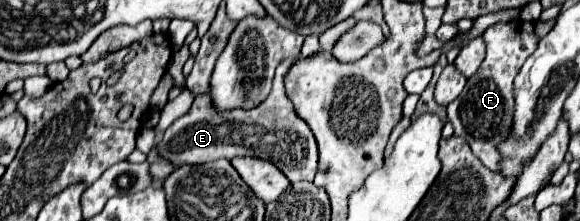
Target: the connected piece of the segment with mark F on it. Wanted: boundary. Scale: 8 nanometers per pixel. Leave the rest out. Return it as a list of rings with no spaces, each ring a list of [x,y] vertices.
[[[524,20],[492,24],[486,28],[482,38],[486,44],[486,58],[478,72],[468,78],[462,94],[448,106],[448,118],[454,126],[454,136],[464,138],[470,144],[474,156],[478,156],[486,168],[498,172],[496,144],[510,130],[510,116],[514,108],[512,82],[524,60],[536,50],[538,38],[534,36],[534,22]]]

